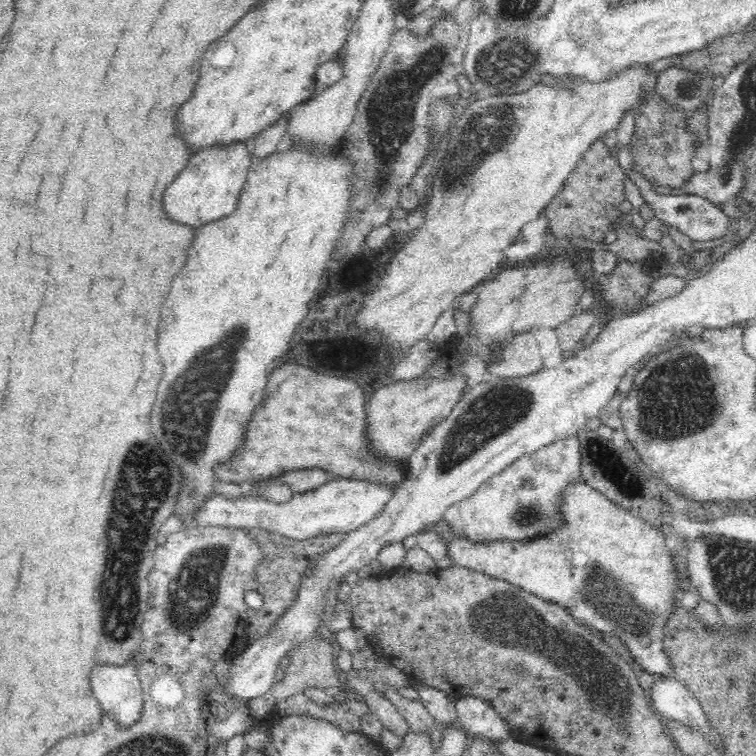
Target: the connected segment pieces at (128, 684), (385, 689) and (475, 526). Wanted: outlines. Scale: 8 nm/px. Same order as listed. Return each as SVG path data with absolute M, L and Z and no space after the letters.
M132 660L124 666L100 664L92 670L89 678L100 708L108 712L117 724L130 728L142 718L144 702L141 681Z
M380 686L380 691L396 708L403 713L409 722L409 732L427 732L431 738L434 751L442 746L442 730L439 722L428 712L420 698L410 701L398 694L398 689L390 686Z
M578 438L553 440L536 452L522 455L500 474L481 484L472 496L447 508L441 520L450 525L450 535L468 537L475 544L534 540L561 525L561 494L568 485L582 480L580 472Z

